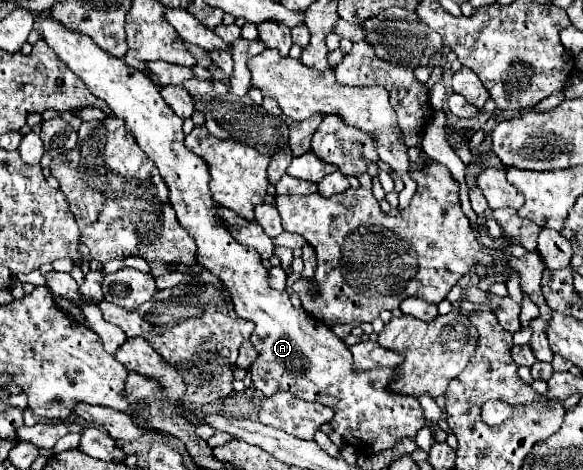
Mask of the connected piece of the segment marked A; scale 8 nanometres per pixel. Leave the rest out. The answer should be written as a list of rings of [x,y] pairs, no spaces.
[[[36,16],[34,30],[40,32],[42,40],[94,96],[106,100],[114,116],[126,120],[126,126],[134,134],[138,146],[148,154],[164,178],[170,190],[168,200],[180,226],[196,240],[198,266],[220,278],[232,296],[234,312],[240,318],[254,322],[254,332],[250,336],[250,342],[258,352],[258,358],[250,366],[250,380],[254,388],[266,396],[276,390],[286,390],[302,400],[330,406],[334,410],[334,418],[330,422],[332,428],[360,454],[378,454],[394,448],[402,438],[414,438],[416,432],[426,426],[424,412],[414,396],[388,390],[396,376],[394,370],[372,368],[368,372],[358,372],[346,344],[322,322],[310,318],[302,308],[294,308],[286,290],[274,290],[268,284],[268,268],[262,266],[258,252],[238,244],[220,224],[218,210],[208,188],[210,174],[206,162],[184,146],[184,120],[174,116],[174,110],[164,102],[156,84],[148,80],[146,74],[128,68],[124,60],[98,48],[90,36],[72,32],[50,16]]]

